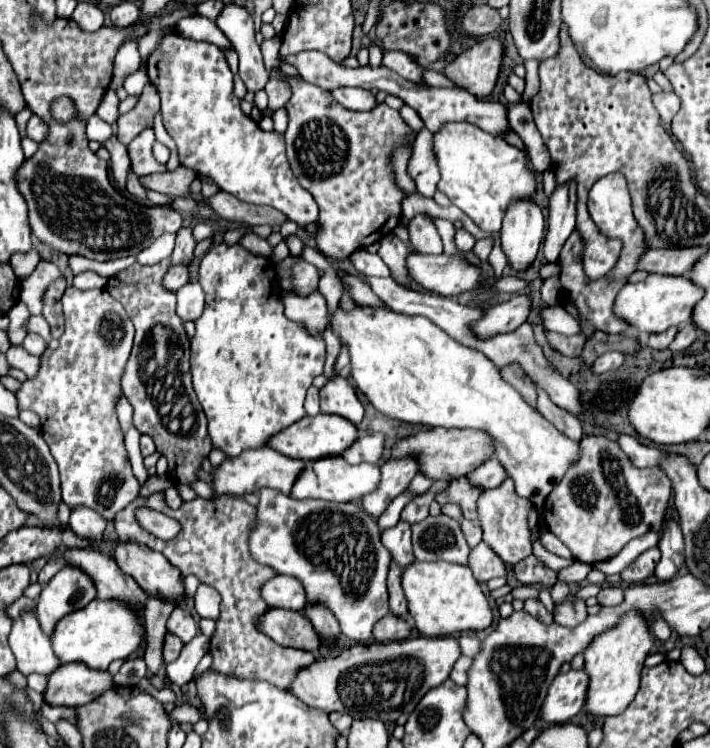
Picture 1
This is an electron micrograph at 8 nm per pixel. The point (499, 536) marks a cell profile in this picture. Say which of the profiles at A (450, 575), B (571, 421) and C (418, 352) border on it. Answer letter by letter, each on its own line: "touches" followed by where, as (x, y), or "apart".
A: apart
B: apart
C: touches (518, 494)

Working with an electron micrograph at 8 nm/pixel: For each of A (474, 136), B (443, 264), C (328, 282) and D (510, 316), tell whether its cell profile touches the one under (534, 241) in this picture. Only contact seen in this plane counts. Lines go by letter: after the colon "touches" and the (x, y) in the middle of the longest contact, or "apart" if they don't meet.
A: touches (508, 207)
B: apart
C: apart
D: apart

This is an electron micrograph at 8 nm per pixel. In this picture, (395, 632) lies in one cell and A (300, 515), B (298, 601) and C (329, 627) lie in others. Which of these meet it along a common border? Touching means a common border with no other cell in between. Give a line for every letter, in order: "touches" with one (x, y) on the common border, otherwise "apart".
A: touches (376, 622)
B: apart
C: apart

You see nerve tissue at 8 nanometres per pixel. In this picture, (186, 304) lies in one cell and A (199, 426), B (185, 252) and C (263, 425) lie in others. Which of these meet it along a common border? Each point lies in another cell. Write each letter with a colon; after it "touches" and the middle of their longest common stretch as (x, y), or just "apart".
A: touches (175, 309)
B: apart
C: touches (204, 300)

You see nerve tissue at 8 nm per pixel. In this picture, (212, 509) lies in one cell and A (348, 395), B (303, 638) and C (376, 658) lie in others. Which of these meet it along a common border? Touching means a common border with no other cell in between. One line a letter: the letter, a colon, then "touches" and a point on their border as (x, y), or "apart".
A: apart
B: touches (276, 641)
C: touches (297, 672)

